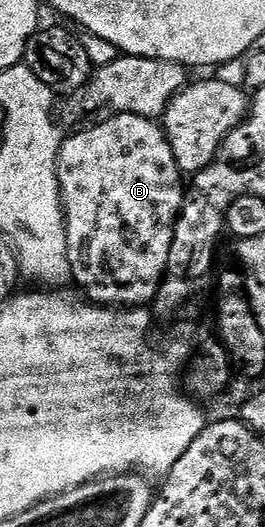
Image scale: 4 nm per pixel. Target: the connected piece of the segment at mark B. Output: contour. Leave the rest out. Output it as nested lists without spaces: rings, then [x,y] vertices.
[[[121,113],[108,121],[101,122],[92,128],[83,131],[72,131],[64,139],[56,160],[57,182],[60,186],[59,201],[63,203],[63,225],[67,228],[67,268],[73,279],[79,283],[79,288],[84,297],[96,306],[106,306],[116,310],[130,310],[150,305],[159,292],[159,283],[163,281],[163,275],[169,262],[169,246],[173,246],[173,234],[175,233],[175,219],[179,217],[179,211],[183,205],[183,193],[185,180],[181,175],[171,144],[167,140],[167,134],[154,119],[138,117],[137,114]]]

